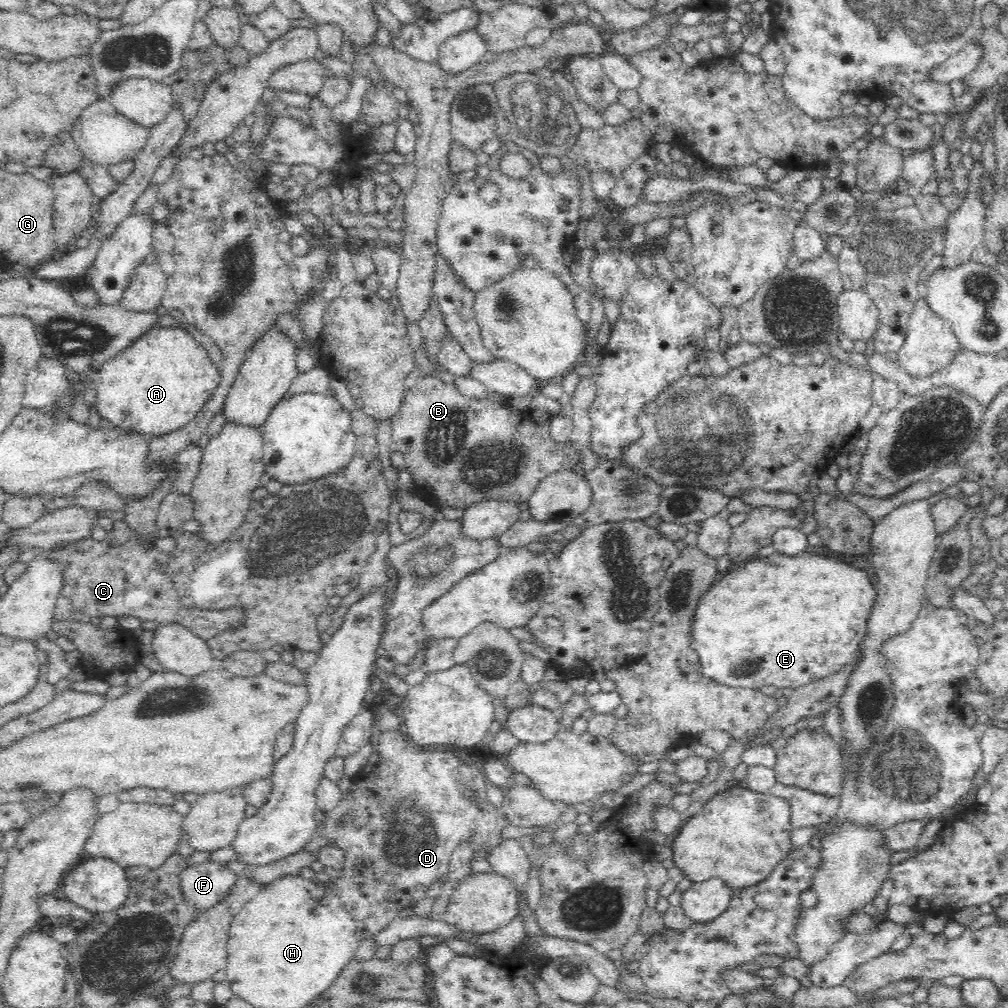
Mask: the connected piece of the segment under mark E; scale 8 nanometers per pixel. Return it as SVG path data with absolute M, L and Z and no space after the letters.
M776 552L733 565L698 602L688 646L696 652L701 676L721 687L760 689L772 685L790 692L840 670L867 635L877 591L870 570L853 568L824 554L787 556Z

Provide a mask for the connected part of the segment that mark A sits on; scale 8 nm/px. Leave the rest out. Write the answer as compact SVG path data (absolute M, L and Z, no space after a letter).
M152 327L144 336L120 354L100 365L100 378L96 382L97 412L120 430L134 430L146 438L162 436L188 424L200 412L216 387L220 384L220 367L212 363L206 348L181 327Z

